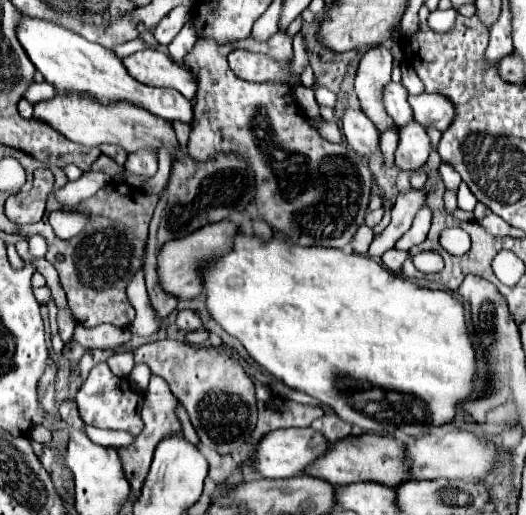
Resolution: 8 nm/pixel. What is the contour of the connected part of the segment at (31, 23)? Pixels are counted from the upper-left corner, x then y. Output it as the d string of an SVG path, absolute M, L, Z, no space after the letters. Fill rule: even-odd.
M22 17L16 27L16 35L34 67L44 75L48 83L52 83L58 89L58 95L88 93L104 105L110 101L130 101L166 121L192 123L194 119L192 103L184 95L176 93L176 89L158 89L138 83L128 75L122 61L112 51L86 41L84 37L62 27L60 23L36 17Z

